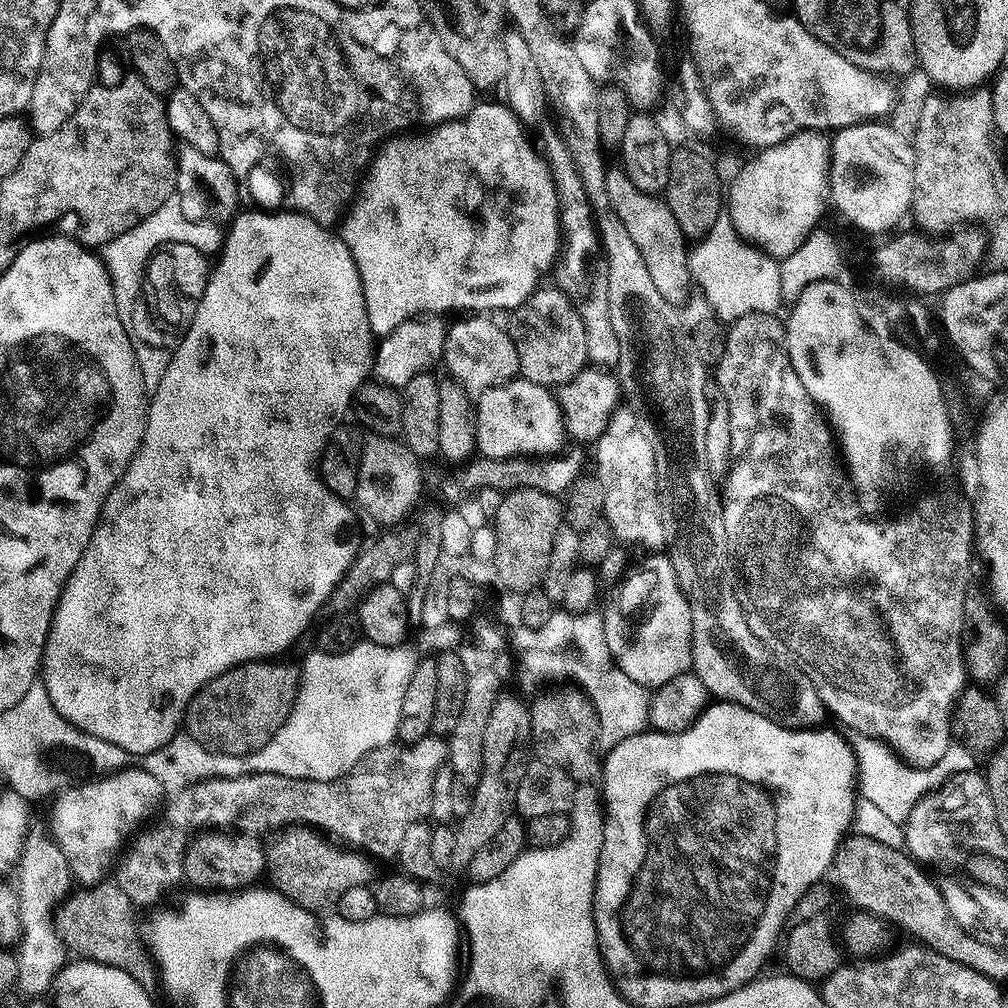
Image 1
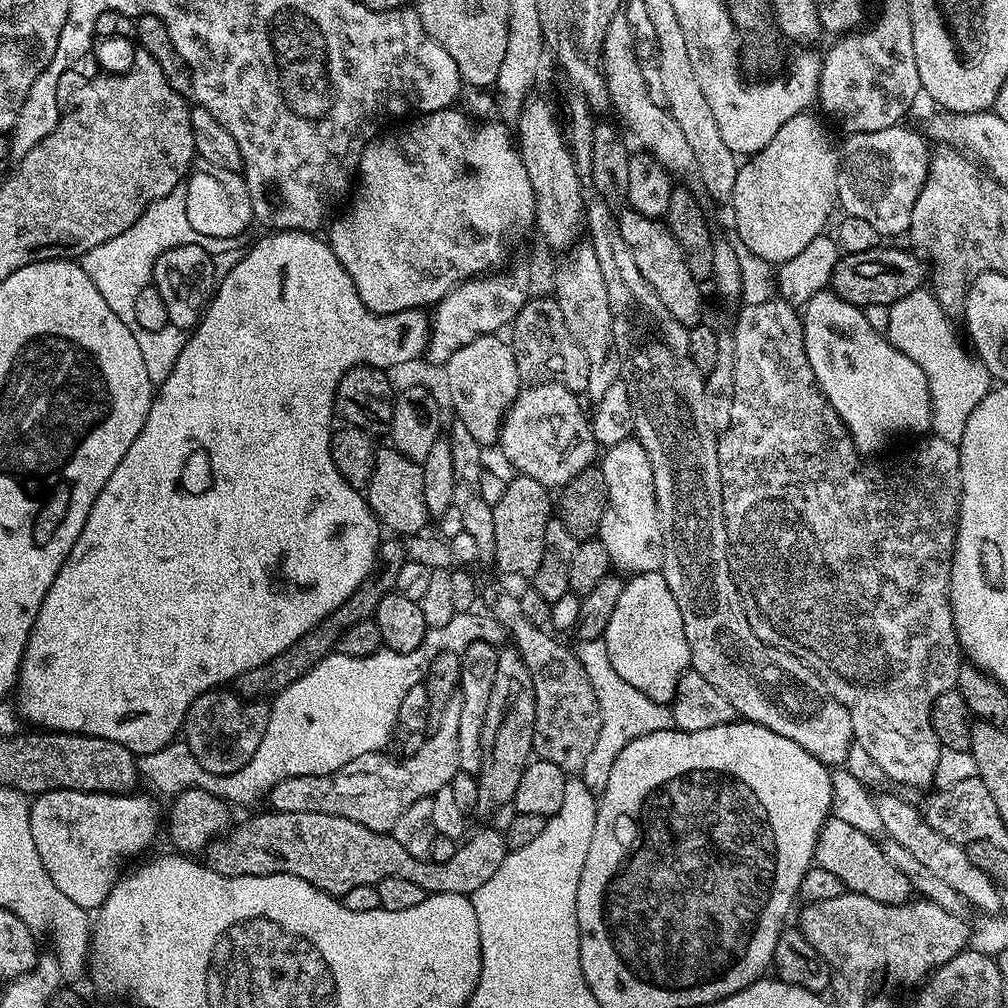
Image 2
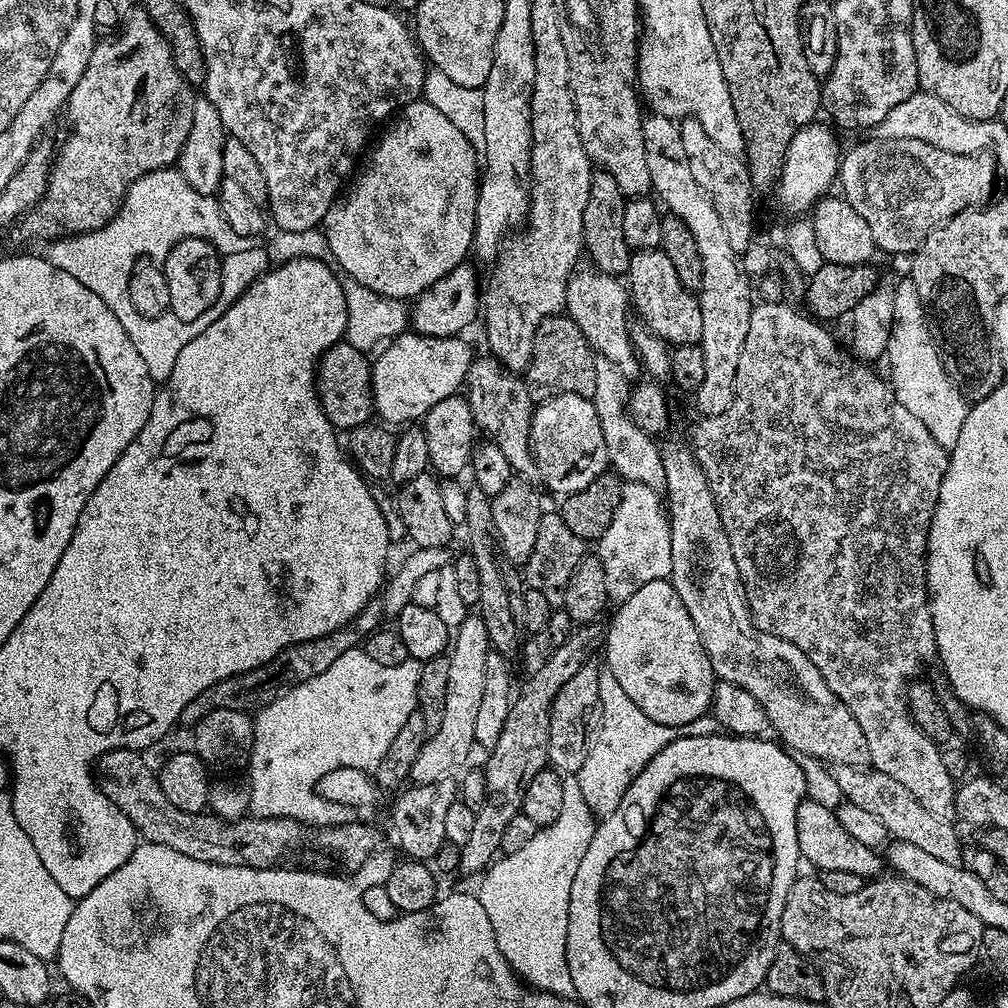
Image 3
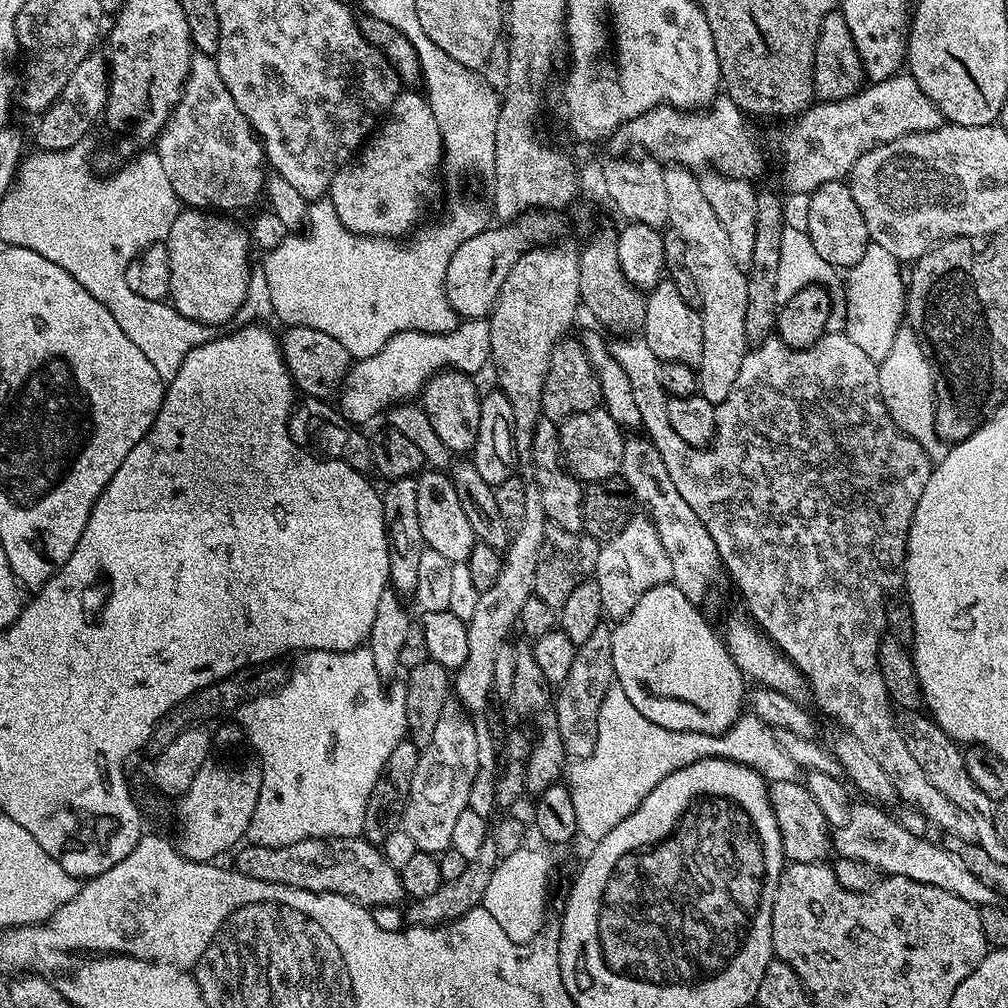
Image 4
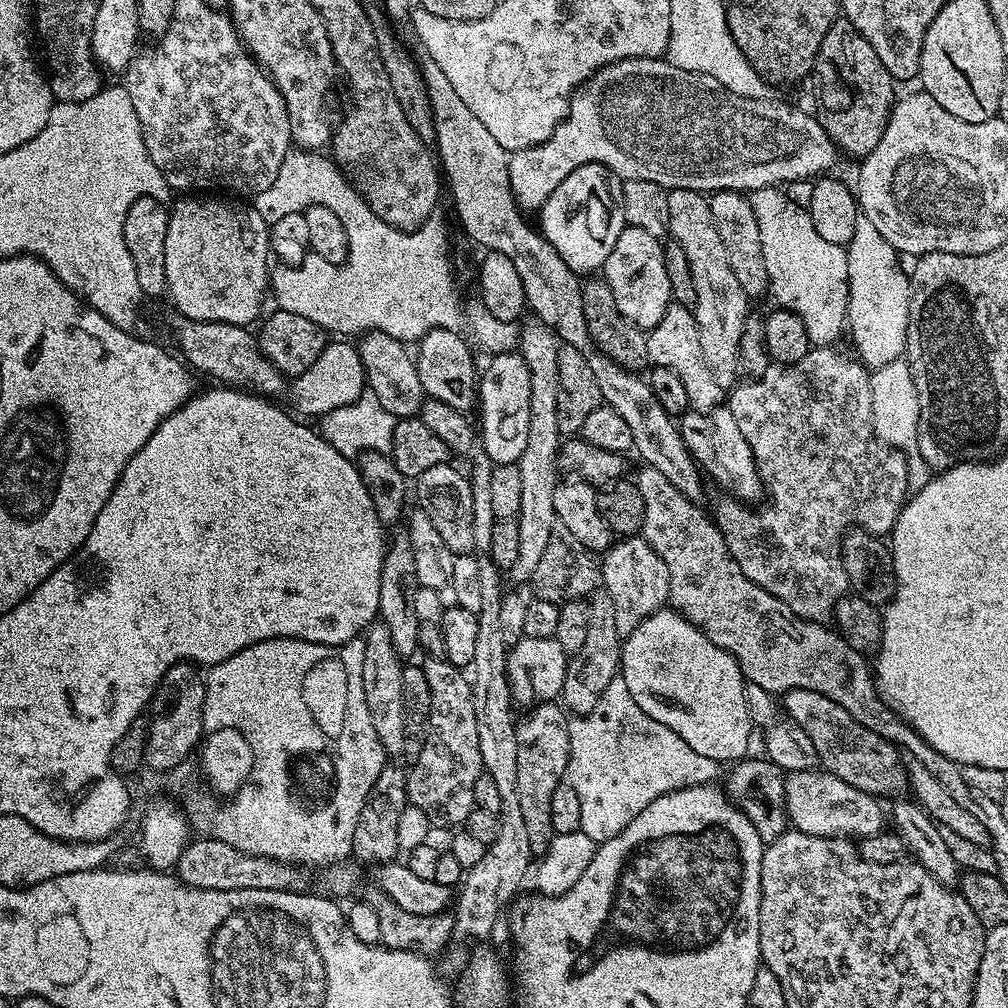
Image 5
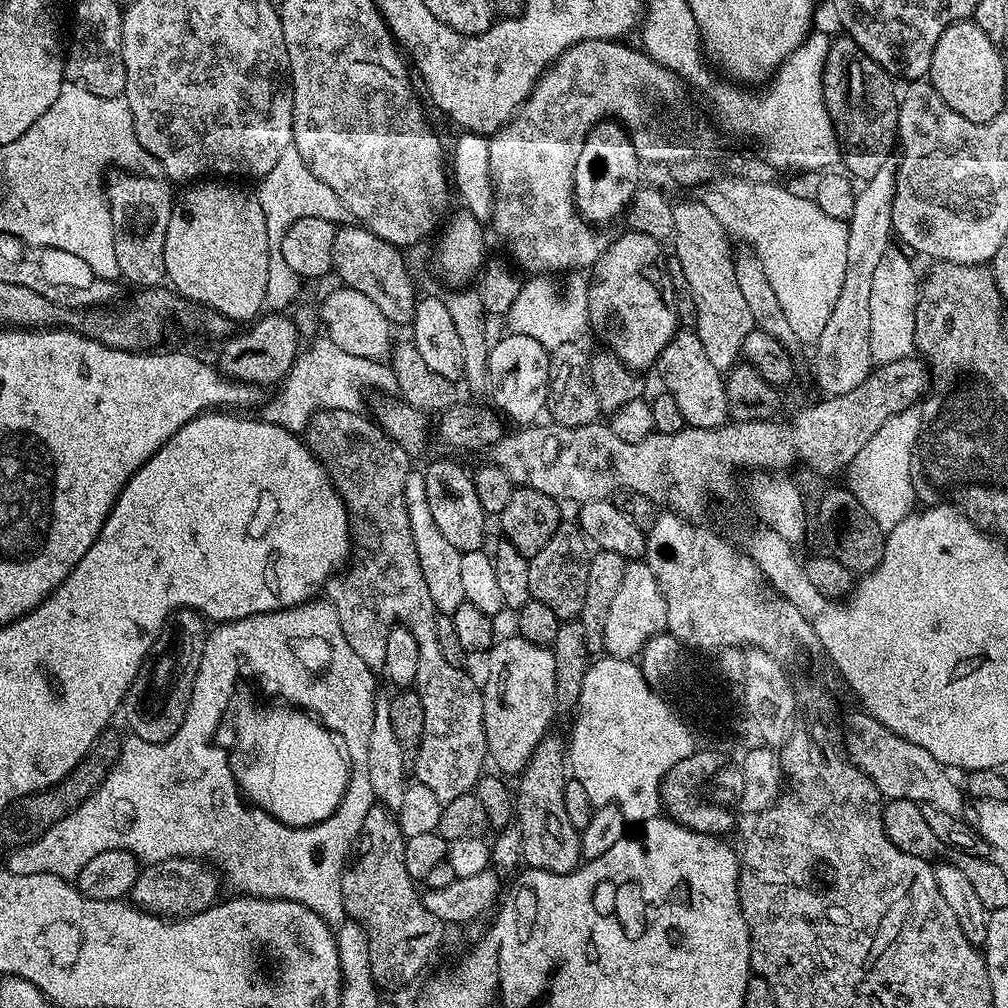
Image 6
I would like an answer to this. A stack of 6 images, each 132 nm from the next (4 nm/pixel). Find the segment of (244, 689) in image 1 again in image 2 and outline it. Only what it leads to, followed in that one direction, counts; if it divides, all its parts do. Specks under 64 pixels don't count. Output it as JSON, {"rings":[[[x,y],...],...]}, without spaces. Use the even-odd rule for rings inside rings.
{"rings":[[[235,690],[203,692],[184,715],[183,739],[200,764],[201,773],[229,776],[237,772],[250,758],[266,734],[269,705],[258,700],[245,700]]]}

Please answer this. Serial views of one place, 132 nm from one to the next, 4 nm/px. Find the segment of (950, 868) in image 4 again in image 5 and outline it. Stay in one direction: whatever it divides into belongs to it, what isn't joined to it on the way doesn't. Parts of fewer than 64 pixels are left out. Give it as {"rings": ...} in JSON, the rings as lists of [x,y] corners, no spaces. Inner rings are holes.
{"rings":[[[815,769],[789,773],[784,779],[784,802],[793,829],[808,836],[864,839],[883,831],[886,812],[877,797],[850,786],[831,772]]]}

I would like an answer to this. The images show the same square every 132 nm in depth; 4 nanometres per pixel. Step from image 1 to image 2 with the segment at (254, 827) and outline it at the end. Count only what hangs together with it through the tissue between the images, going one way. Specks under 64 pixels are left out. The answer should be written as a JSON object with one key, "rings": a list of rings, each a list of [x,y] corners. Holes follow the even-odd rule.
{"rings":[[[455,695],[450,698],[444,713],[438,717],[438,723],[422,746],[422,750],[418,750],[412,756],[393,758],[387,751],[381,750],[362,754],[354,758],[354,762],[346,762],[346,766],[329,771],[323,776],[291,776],[272,787],[266,797],[267,803],[272,803],[269,805],[274,812],[325,812],[350,818],[350,822],[358,822],[375,832],[391,833],[394,822],[398,822],[406,806],[414,806],[414,802],[429,799],[438,790],[449,787],[454,774],[460,771],[458,762],[458,720],[460,718],[462,718],[462,702],[459,695]]]}

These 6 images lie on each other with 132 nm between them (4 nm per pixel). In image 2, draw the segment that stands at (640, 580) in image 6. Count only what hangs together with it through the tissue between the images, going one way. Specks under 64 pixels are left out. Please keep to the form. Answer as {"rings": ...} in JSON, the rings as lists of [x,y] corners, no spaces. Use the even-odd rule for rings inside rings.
{"rings":[[[635,438],[617,439],[605,452],[608,453],[604,461],[602,456],[598,466],[606,478],[608,505],[598,538],[606,546],[606,554],[610,554],[613,569],[624,574],[659,572],[664,566],[664,535],[658,518],[650,458],[646,458],[646,450]]]}

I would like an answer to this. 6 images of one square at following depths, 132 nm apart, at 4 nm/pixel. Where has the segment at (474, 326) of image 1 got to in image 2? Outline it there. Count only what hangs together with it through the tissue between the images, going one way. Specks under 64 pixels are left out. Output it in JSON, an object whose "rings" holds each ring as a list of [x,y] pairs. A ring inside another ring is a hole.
{"rings":[[[499,335],[479,336],[474,342],[466,342],[454,354],[450,354],[448,371],[448,396],[452,399],[455,419],[460,420],[470,430],[481,446],[495,445],[500,439],[500,428],[504,425],[504,415],[512,407],[522,390],[518,374],[518,362],[512,353],[511,343]]]}

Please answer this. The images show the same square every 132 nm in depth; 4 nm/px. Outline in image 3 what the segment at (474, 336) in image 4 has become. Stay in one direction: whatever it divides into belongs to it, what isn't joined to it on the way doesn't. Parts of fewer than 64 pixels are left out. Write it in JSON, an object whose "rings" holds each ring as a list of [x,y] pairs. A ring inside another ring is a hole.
{"rings":[[[405,330],[388,346],[377,360],[371,361],[374,412],[381,421],[392,426],[411,425],[425,416],[430,406],[457,395],[465,387],[474,353],[464,338],[424,336],[415,330]]]}

